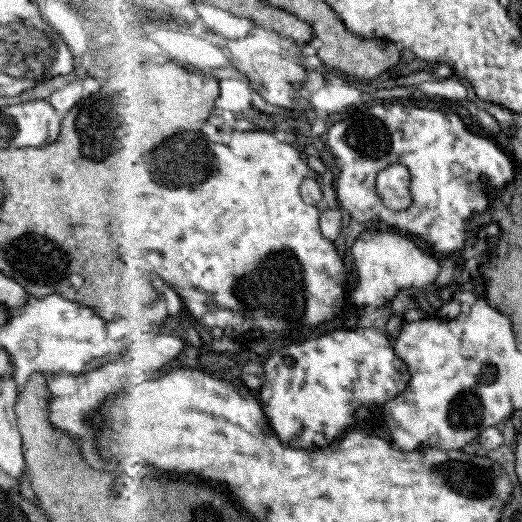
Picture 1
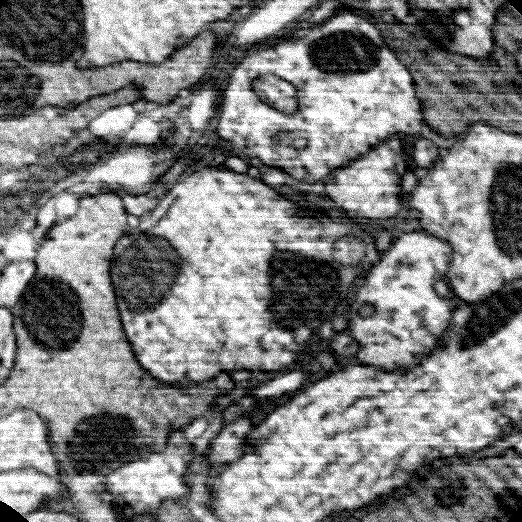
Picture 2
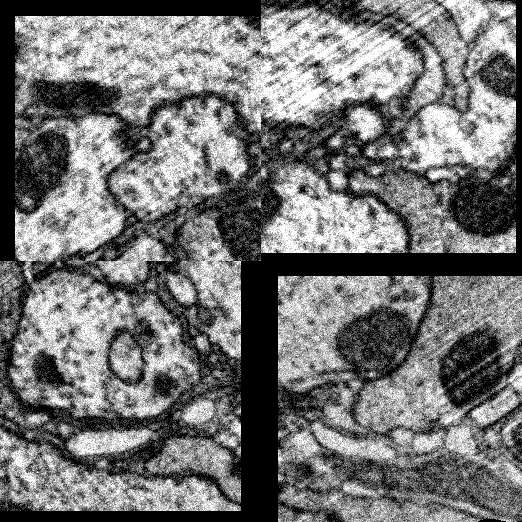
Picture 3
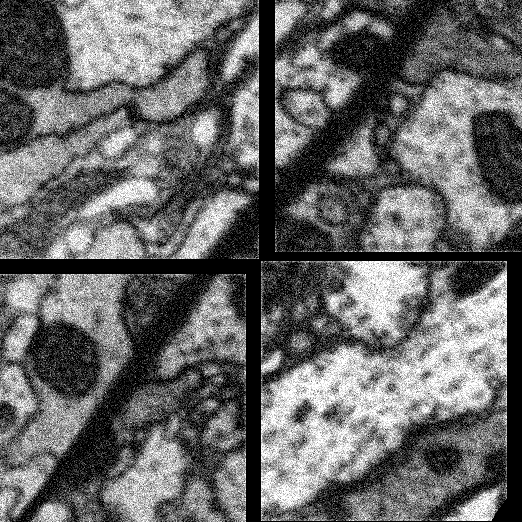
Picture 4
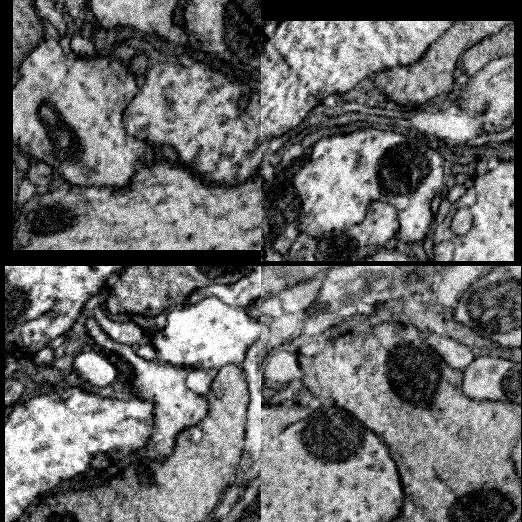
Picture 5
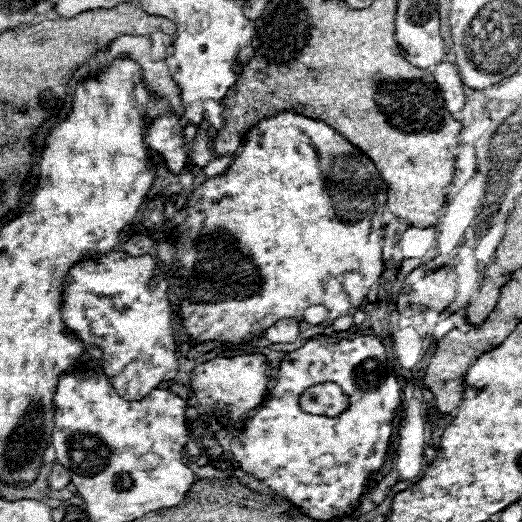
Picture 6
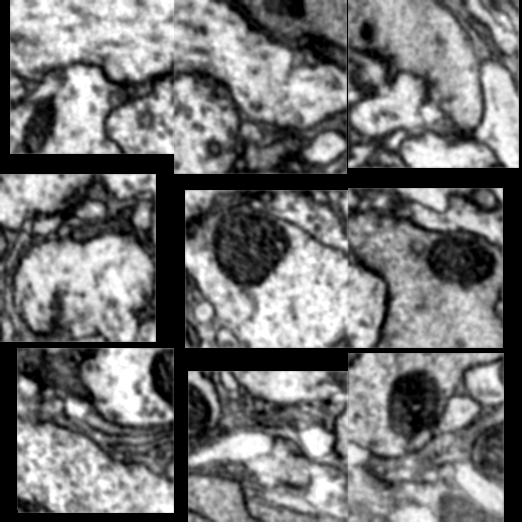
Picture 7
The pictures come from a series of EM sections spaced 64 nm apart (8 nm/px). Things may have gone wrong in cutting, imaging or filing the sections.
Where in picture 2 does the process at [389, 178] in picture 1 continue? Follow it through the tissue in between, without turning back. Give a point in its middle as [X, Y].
[275, 91]

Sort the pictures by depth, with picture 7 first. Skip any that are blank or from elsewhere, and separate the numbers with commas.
7, 5, 1, 6, 3, 4, 2

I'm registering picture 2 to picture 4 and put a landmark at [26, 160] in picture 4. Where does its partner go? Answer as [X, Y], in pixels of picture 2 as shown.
[28, 126]

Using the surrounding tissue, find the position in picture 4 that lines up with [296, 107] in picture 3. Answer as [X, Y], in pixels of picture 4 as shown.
[299, 383]

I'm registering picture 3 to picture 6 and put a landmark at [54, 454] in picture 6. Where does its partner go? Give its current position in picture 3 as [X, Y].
[33, 130]

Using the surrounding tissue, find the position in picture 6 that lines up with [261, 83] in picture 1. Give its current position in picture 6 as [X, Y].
[429, 272]

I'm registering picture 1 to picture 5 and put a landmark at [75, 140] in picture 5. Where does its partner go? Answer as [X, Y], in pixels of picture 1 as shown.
[457, 402]

